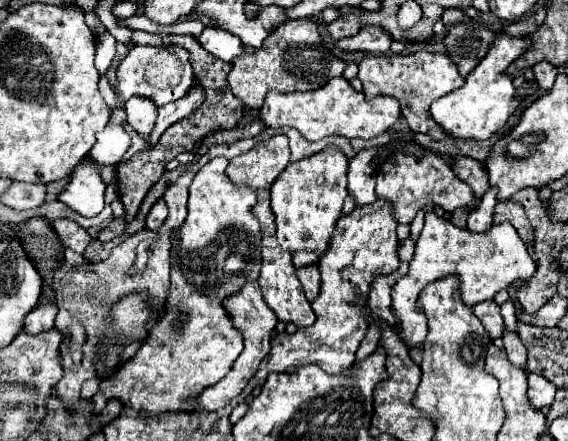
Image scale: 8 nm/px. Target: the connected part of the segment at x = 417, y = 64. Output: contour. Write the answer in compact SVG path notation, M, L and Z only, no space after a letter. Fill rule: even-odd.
M416 51L410 55L366 55L360 61L358 79L364 85L364 95L368 99L378 95L392 95L400 101L400 109L408 121L412 133L426 133L436 139L444 139L446 133L430 117L430 105L438 97L452 91L452 87L462 87L464 79L458 75L456 65L446 57L430 51Z

